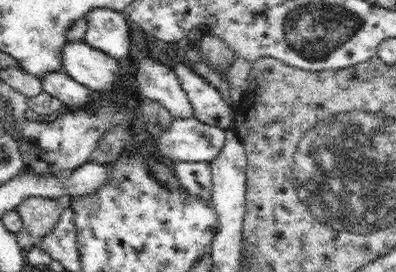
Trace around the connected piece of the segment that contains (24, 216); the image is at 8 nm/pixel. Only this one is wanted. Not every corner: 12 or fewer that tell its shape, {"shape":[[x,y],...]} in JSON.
{"shape":[[32,196],[16,211],[35,246],[56,226],[57,199]]}

